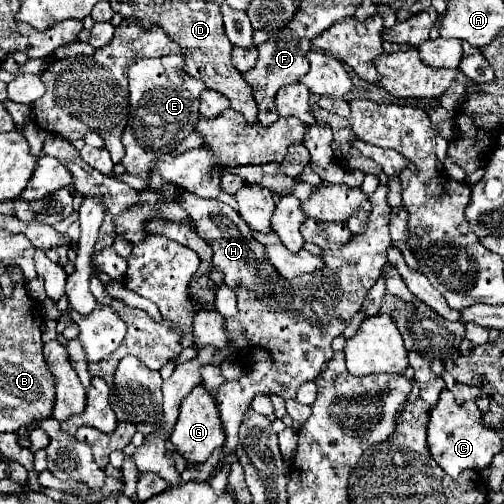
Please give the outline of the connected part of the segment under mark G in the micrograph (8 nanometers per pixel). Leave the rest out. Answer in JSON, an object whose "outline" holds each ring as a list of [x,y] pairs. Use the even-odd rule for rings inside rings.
{"outline":[[[197,385],[185,399],[179,411],[179,419],[175,425],[175,431],[171,435],[171,443],[175,445],[175,449],[179,451],[179,455],[185,461],[195,461],[195,463],[205,463],[207,457],[213,453],[215,447],[223,445],[225,435],[221,429],[221,419],[219,419],[219,411],[217,405],[213,401],[213,397],[209,395],[209,391],[201,385]]]}

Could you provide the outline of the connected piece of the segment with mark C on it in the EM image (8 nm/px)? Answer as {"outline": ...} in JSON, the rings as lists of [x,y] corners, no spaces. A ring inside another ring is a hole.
{"outline":[[[443,389],[437,405],[429,411],[427,423],[427,449],[431,457],[443,467],[443,471],[449,473],[453,479],[457,479],[463,469],[483,471],[491,465],[493,457],[501,451],[501,447],[503,443],[497,431],[481,425],[481,411],[477,409],[475,401],[457,405],[453,393],[449,389]]]}

